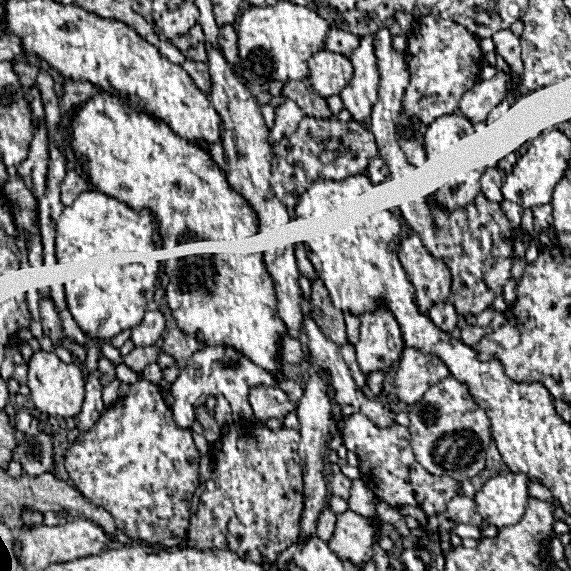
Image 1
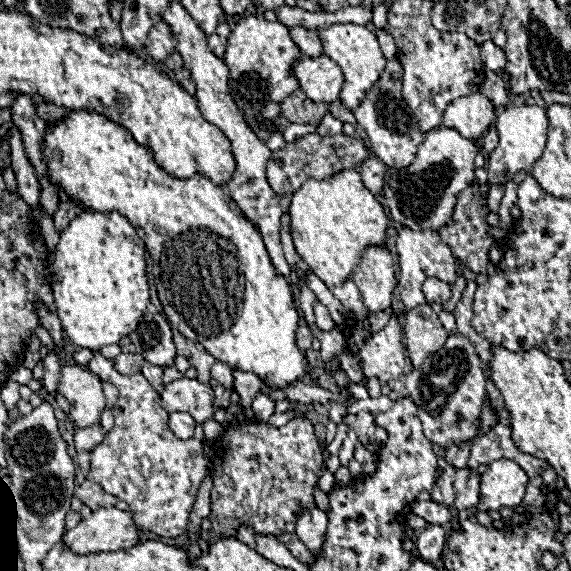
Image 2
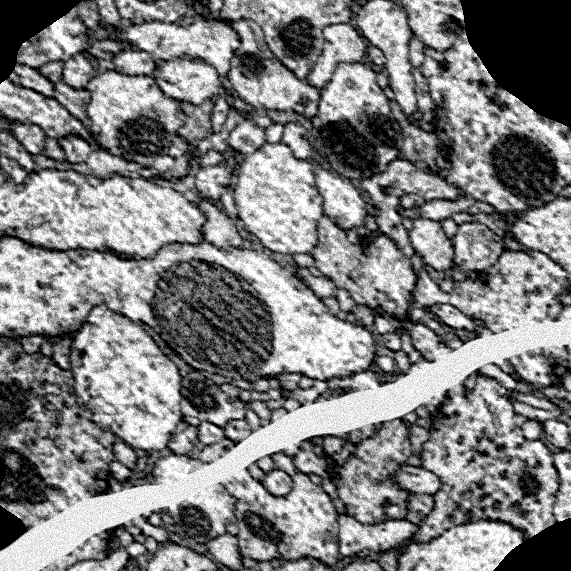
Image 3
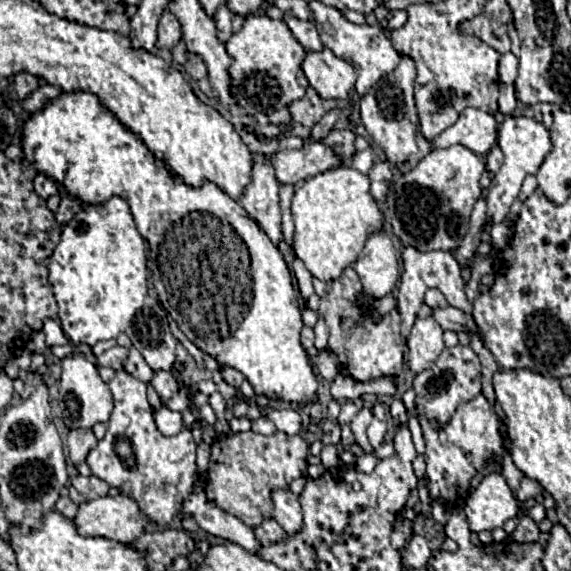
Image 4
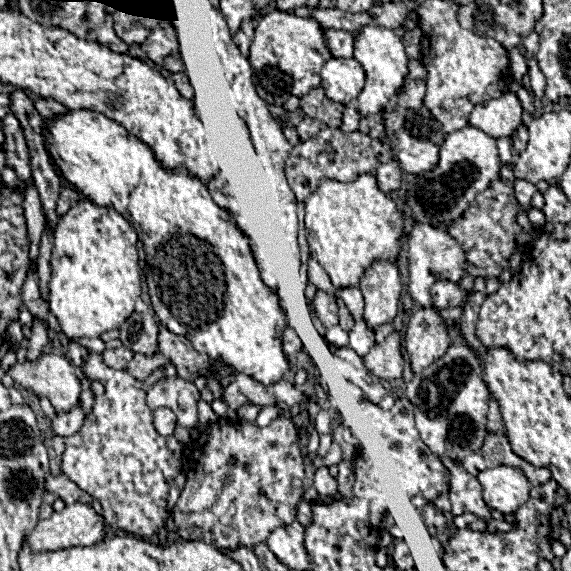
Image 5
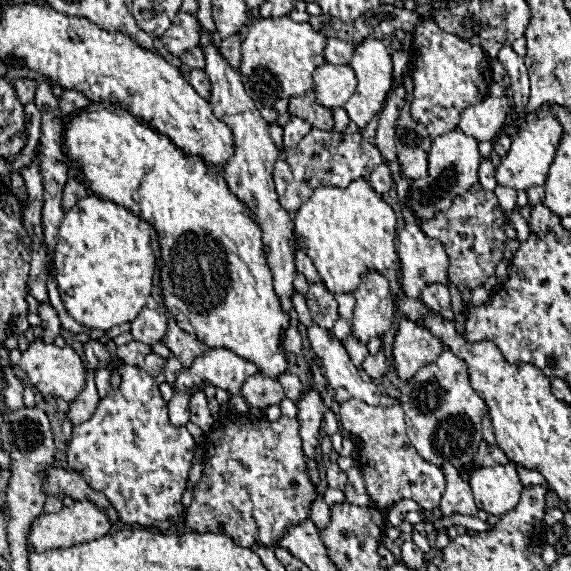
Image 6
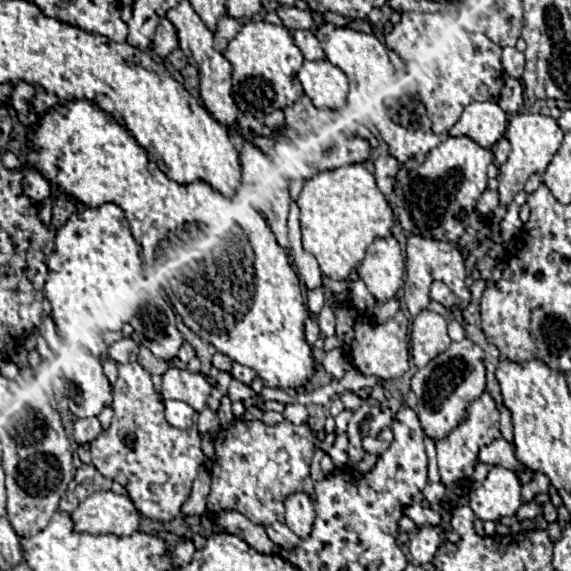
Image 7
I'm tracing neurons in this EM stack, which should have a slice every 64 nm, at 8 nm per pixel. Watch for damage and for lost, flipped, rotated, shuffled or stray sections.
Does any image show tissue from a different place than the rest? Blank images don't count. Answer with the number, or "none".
none

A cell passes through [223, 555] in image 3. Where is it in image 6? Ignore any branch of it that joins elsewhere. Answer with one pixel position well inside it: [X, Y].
[83, 410]

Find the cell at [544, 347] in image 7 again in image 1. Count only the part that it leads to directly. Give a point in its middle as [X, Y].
[565, 303]

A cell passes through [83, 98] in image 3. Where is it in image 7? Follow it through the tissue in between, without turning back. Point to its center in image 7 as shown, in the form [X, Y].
[228, 28]

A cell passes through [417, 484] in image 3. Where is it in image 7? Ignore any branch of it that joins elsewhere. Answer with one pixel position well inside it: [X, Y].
[299, 511]

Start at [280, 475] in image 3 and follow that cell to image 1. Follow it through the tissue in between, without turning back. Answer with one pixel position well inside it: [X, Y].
[223, 367]

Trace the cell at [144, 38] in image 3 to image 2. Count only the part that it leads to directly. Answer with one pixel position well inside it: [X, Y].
[354, 48]

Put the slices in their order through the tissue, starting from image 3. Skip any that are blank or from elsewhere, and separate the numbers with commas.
3, 4, 7, 2, 5, 6, 1

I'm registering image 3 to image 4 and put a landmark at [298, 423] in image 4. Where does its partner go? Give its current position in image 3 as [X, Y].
[372, 376]

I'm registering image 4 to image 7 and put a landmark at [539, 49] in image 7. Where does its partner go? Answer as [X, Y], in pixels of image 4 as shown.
[533, 54]

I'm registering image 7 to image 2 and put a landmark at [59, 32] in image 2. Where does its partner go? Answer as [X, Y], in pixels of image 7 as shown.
[68, 25]

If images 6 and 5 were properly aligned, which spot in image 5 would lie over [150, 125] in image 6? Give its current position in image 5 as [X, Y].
[134, 131]

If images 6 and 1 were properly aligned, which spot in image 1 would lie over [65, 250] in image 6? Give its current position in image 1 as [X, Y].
[64, 246]

